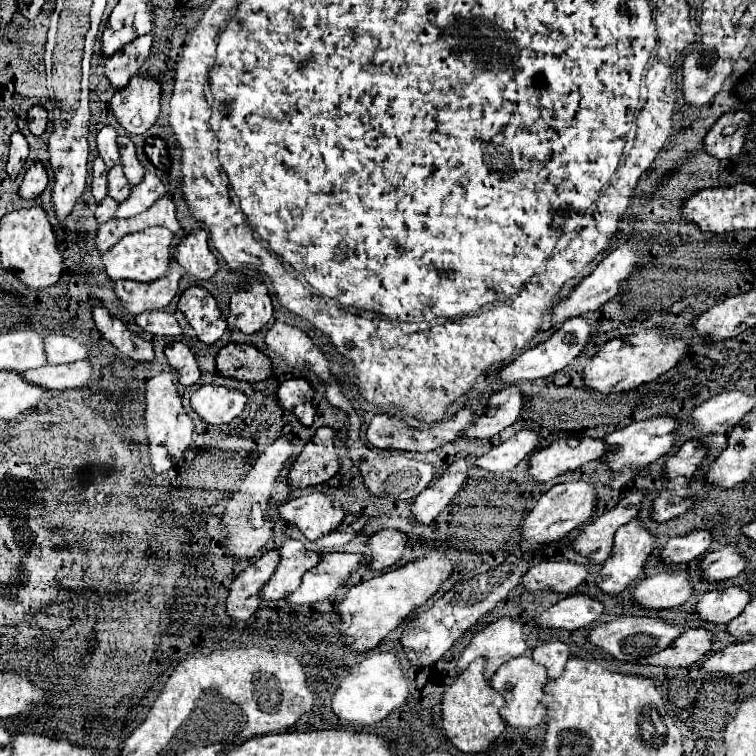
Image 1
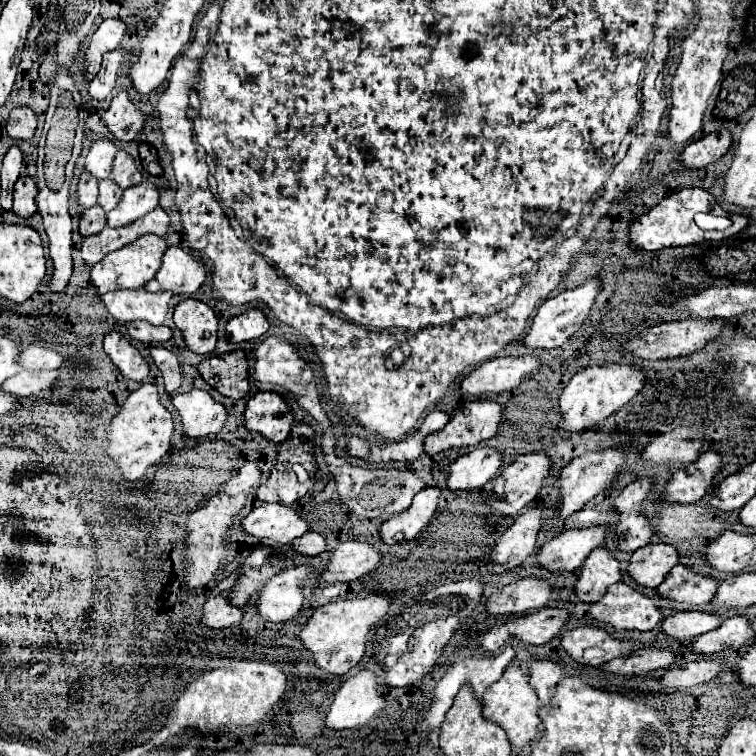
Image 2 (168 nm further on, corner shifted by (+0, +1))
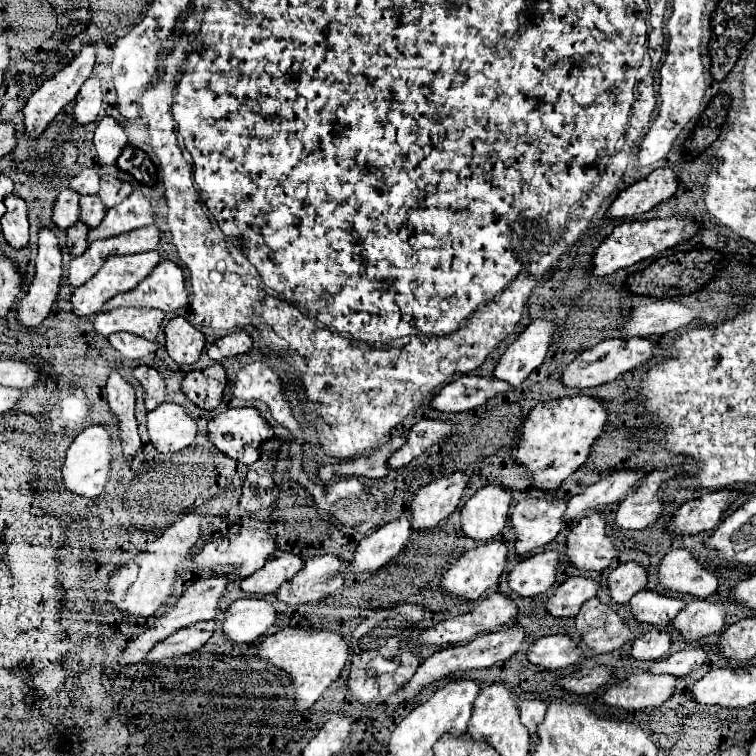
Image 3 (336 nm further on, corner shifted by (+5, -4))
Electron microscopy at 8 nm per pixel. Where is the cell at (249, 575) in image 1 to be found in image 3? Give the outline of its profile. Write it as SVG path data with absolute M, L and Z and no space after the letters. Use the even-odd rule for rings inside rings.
M214 620L196 622L194 626L186 626L178 632L174 632L172 636L164 638L162 642L158 642L144 658L144 664L158 664L158 662L182 656L182 654L196 652L208 642L208 638L214 634L214 630L216 630Z

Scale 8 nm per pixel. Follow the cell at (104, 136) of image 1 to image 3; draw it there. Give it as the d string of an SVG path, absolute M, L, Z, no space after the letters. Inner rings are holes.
M98 166L94 168L86 168L82 170L78 176L74 176L70 180L70 188L76 190L78 194L86 196L86 194L98 194L98 186L100 186L100 172L98 172Z

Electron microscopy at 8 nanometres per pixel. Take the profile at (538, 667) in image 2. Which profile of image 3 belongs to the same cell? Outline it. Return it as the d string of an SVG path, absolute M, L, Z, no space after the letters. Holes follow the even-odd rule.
M528 700L520 704L520 720L528 728L530 736L536 736L536 726L542 722L546 714L546 702L542 700Z

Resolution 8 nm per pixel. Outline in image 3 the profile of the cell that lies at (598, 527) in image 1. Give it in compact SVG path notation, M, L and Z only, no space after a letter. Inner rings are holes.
M546 550L540 554L534 554L530 558L520 560L510 572L508 572L508 586L514 594L522 598L534 598L554 584L558 568L558 554L554 550Z

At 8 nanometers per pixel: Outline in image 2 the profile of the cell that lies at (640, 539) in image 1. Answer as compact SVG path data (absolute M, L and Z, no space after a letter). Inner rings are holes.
M597 547L585 561L577 577L575 591L581 601L595 603L607 589L621 581L621 561L607 547Z

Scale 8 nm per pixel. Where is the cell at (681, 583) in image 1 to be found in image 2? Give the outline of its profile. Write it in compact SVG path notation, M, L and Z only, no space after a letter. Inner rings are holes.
M625 583L611 585L607 595L593 603L591 615L599 621L613 625L615 629L655 629L663 619L661 609L647 597Z

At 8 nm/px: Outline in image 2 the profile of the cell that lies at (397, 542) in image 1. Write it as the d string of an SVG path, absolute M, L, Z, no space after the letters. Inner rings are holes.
M351 539L337 545L329 555L327 571L323 573L321 581L335 583L335 581L355 581L361 579L365 573L375 571L381 565L381 553L375 547L361 539Z

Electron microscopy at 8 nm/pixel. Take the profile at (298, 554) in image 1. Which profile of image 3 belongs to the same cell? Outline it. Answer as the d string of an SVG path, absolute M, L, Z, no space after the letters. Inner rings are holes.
M212 576L212 578L206 578L206 580L196 580L190 588L186 588L182 592L182 596L174 602L172 610L168 610L164 616L156 618L154 622L150 622L150 626L140 634L136 636L134 640L128 642L126 650L118 656L118 662L122 666L132 666L132 664L138 664L148 652L150 648L160 642L162 638L174 634L176 630L184 628L184 626L190 626L194 622L200 622L200 620L214 620L216 618L216 612L218 612L218 600L222 598L222 594L226 592L226 584L228 584L228 578L226 576Z

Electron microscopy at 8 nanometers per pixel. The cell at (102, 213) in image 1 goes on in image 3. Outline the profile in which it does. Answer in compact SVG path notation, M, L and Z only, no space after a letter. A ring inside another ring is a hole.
M76 222L74 226L70 226L66 230L66 246L68 246L72 258L82 256L86 252L86 248L88 248L86 234L88 234L88 226L82 224L82 222Z

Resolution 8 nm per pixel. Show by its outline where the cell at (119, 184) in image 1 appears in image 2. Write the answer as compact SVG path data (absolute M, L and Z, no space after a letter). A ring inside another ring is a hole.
M103 179L99 181L99 205L105 211L111 211L117 207L117 203L121 201L123 191L119 189L119 185L115 185L115 181L111 179Z

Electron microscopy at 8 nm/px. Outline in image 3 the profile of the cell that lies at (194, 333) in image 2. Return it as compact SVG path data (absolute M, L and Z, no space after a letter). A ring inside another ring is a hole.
M176 316L166 326L166 352L176 364L194 364L204 350L204 334L186 318Z

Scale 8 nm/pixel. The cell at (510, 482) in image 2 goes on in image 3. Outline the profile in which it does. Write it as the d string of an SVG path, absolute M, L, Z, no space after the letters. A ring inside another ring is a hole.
M500 484L478 490L460 510L460 532L472 540L490 540L502 532L508 520L512 492Z

